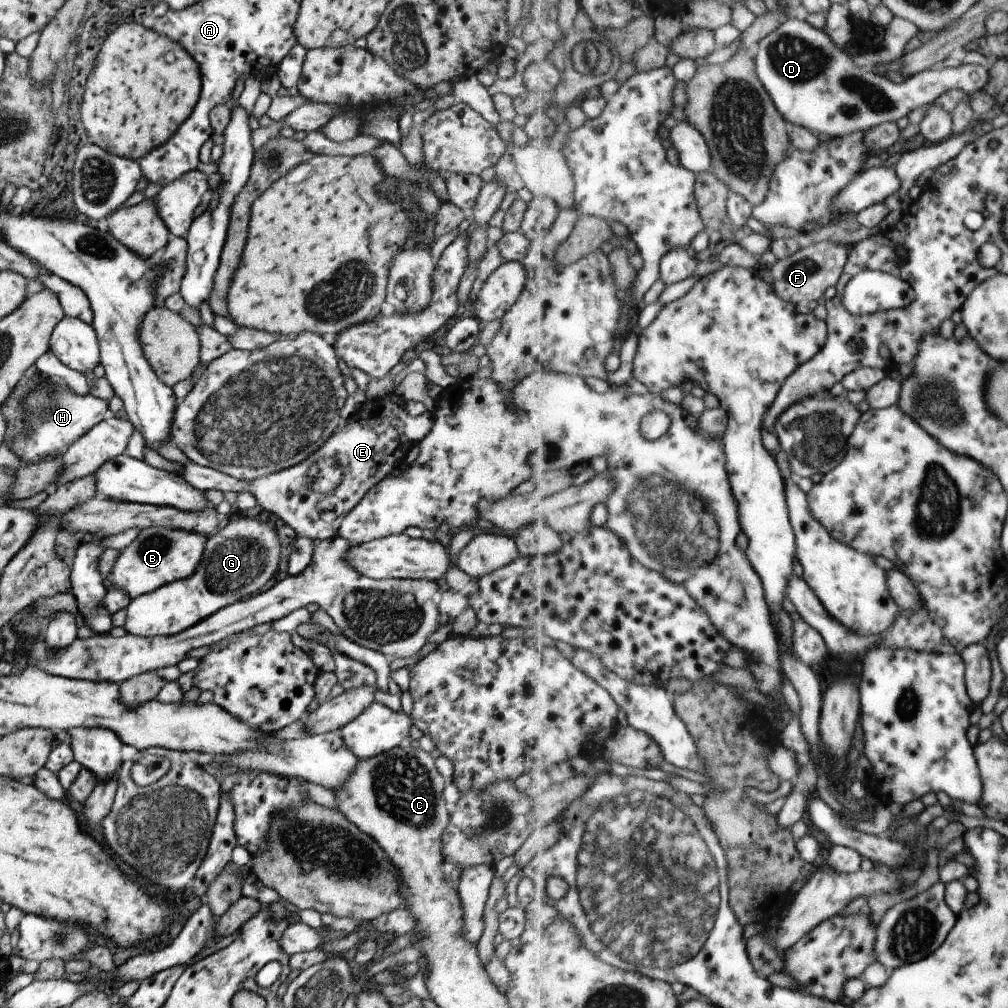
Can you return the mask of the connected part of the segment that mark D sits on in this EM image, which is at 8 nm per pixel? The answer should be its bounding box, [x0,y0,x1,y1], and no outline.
[756,18,990,137]

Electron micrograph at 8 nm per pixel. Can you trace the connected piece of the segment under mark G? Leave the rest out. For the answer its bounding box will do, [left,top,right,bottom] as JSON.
[123,514,279,637]

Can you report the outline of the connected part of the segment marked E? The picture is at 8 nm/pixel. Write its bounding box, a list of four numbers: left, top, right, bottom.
[178,394,432,540]

